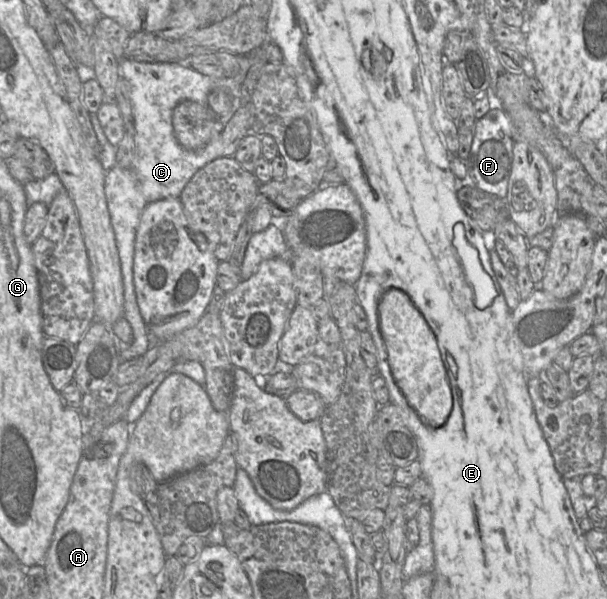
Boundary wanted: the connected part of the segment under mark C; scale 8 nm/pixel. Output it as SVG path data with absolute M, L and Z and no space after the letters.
M122 57L119 60L120 77L129 85L129 96L134 122L135 156L130 167L114 165L105 174L104 192L120 258L124 287L124 314L133 332L130 346L119 352L120 362L142 357L149 350L148 332L141 316L133 283L135 237L144 208L164 198L179 198L192 176L209 162L221 156L221 133L212 137L200 149L187 150L175 138L172 115L178 103L191 100L207 105L211 91L222 89L239 98L247 72L227 78L203 75L184 62L140 62Z

